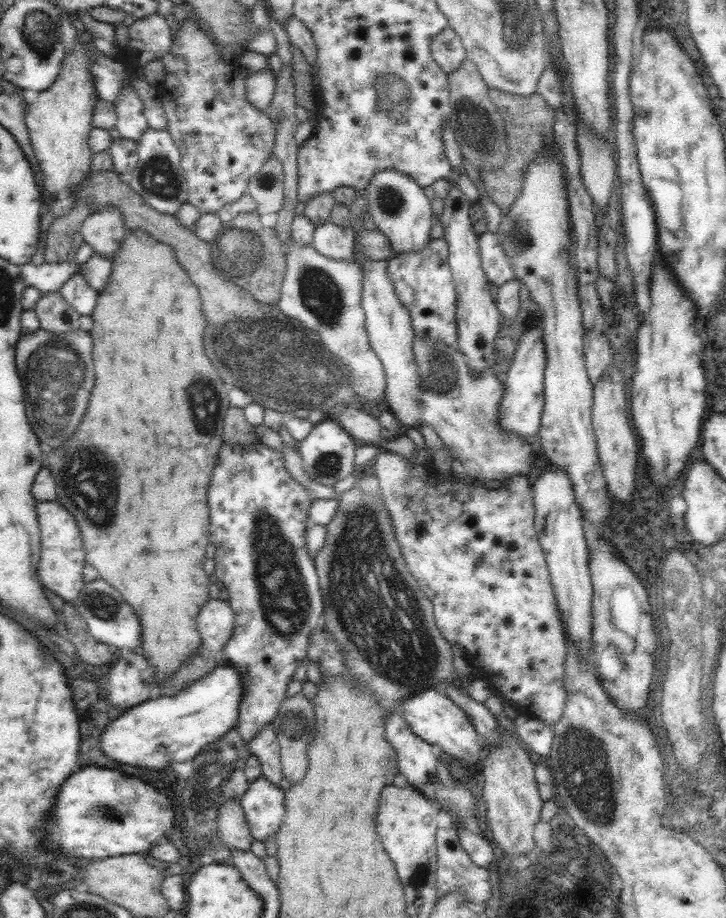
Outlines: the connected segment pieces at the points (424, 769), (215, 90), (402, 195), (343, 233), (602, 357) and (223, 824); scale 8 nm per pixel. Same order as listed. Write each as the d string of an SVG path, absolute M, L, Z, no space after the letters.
M393 712L387 716L384 738L393 744L399 772L406 776L410 785L420 790L429 780L433 780L439 762L433 744L416 736L400 713Z
M193 15L188 16L179 24L179 29L176 33L173 33L173 41L170 50L163 56L162 60L165 66L166 74L164 81L161 81L157 85L157 96L162 101L162 106L165 110L166 117L168 117L167 131L172 136L178 151L181 155L181 165L184 169L186 176L186 183L188 184L188 198L187 202L193 204L201 213L217 213L225 204L234 202L240 199L245 193L247 193L248 181L251 180L251 176L254 176L260 172L260 169L271 158L272 149L274 149L274 126L272 126L272 120L266 110L258 110L253 107L247 101L246 83L244 84L244 78L246 74L240 68L236 66L231 67L228 62L224 61L222 55L218 54L216 49L215 40L210 33L204 31L196 21Z
M394 169L378 171L368 188L364 191L369 206L369 214L374 220L376 227L389 238L390 244L396 253L409 253L421 251L431 241L430 229L435 221L431 208L431 200L426 197L425 190L410 176Z
M328 220L315 227L312 245L327 258L354 261L354 239L352 226L342 227Z
M598 328L585 329L583 334L583 355L587 368L587 375L596 384L602 373L613 364L612 348L608 337Z
M232 799L219 808L216 833L231 850L247 851L251 848L253 836L241 801Z

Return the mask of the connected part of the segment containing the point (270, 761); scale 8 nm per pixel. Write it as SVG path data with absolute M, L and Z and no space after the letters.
M270 722L259 731L247 744L248 751L260 761L262 776L278 785L284 776L276 728Z

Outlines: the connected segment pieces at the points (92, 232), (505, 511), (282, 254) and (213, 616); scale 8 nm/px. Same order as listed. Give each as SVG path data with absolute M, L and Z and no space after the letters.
M102 207L88 215L80 230L83 239L94 249L94 253L112 259L118 247L128 235L128 228L120 209Z
M416 447L413 459L406 459L398 453L393 453L382 448L378 453L378 459L374 464L374 475L377 477L383 496L385 507L391 515L391 523L395 537L399 542L401 553L404 555L405 563L417 580L420 590L426 594L434 610L436 627L442 633L442 637L449 643L456 642L463 646L468 662L474 667L476 680L487 682L492 692L503 698L503 701L511 703L517 710L517 714L528 714L543 720L552 728L560 720L566 704L566 691L564 688L564 664L567 655L567 644L565 630L562 626L562 616L556 604L556 594L551 585L550 573L545 561L538 535L535 531L535 506L531 498L532 485L528 483L533 479L530 474L517 474L505 478L506 484L502 489L490 489L480 482L469 482L468 479L460 479L452 471L447 477L443 477L433 463L425 461L425 450Z
M257 210L238 214L233 225L224 224L211 245L214 268L221 268L228 278L259 303L277 304L287 267L285 247L279 240L275 228L266 228L261 223Z
M210 599L202 606L197 621L203 645L210 651L222 652L234 632L234 611L229 602Z

